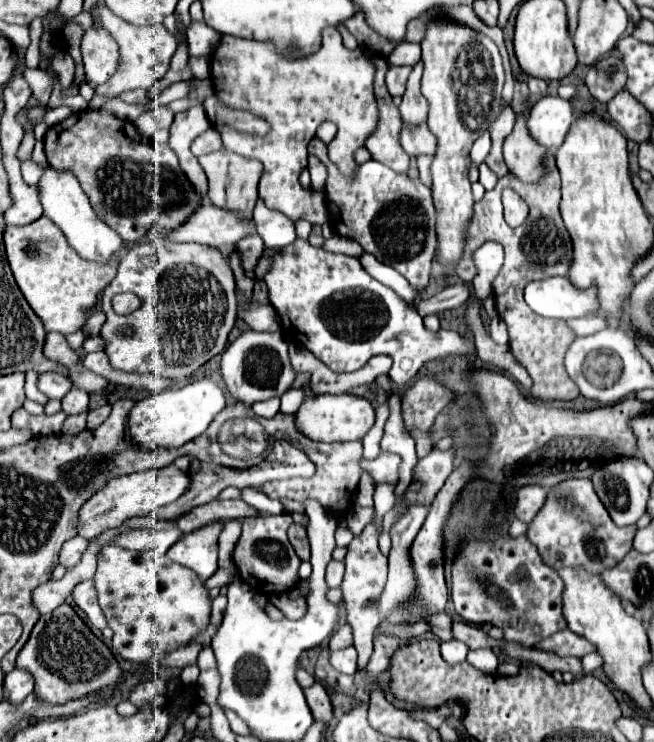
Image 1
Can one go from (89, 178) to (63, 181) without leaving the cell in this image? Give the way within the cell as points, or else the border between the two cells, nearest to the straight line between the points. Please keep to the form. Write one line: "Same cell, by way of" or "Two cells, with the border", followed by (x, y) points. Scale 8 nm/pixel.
Two cells, with the border (43, 141), (48, 163), (54, 168), (74, 172), (80, 181), (82, 190), (88, 195), (92, 208), (100, 217), (100, 220), (103, 220), (112, 228)

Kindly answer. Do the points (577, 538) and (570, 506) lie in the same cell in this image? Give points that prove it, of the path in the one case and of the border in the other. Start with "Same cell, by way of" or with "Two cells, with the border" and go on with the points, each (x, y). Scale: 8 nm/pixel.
Same cell, by way of (569, 522)

